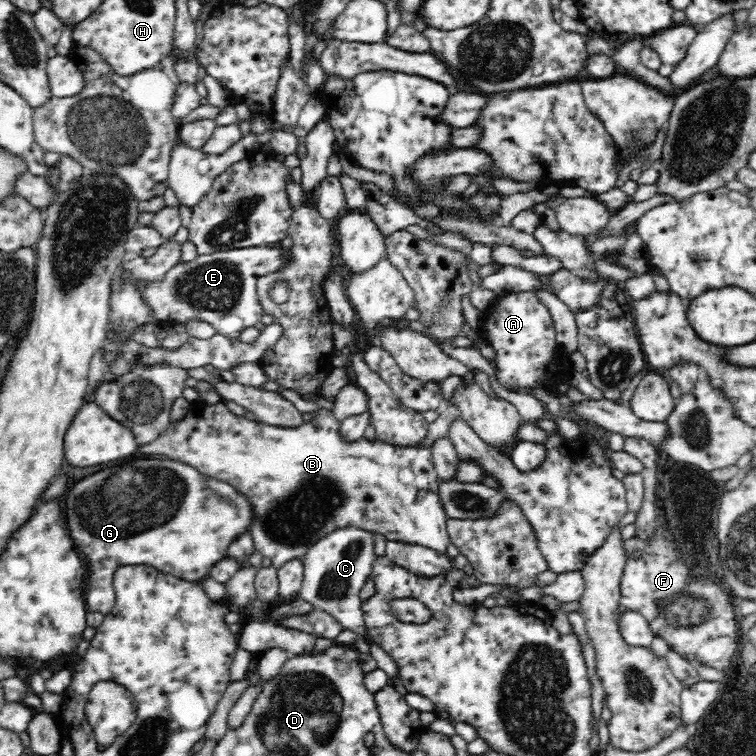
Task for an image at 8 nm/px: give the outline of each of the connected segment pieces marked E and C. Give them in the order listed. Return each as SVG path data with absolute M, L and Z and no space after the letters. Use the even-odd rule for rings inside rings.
M268 245L198 255L191 261L173 266L159 283L144 283L141 293L146 305L154 311L154 324L184 325L188 320L196 319L212 325L218 334L238 338L245 328L253 327L266 314L257 295L257 280L287 267L290 261L289 254L286 256Z
M356 527L339 528L318 540L301 558L303 584L298 598L313 604L316 609L322 609L331 614L343 626L343 629L360 634L361 640L370 644L370 657L376 660L377 668L387 672L393 680L398 677L396 663L379 645L374 644L363 619L364 613L361 609L363 602L358 597L362 586L372 573L373 560L376 558L374 549L374 534Z

